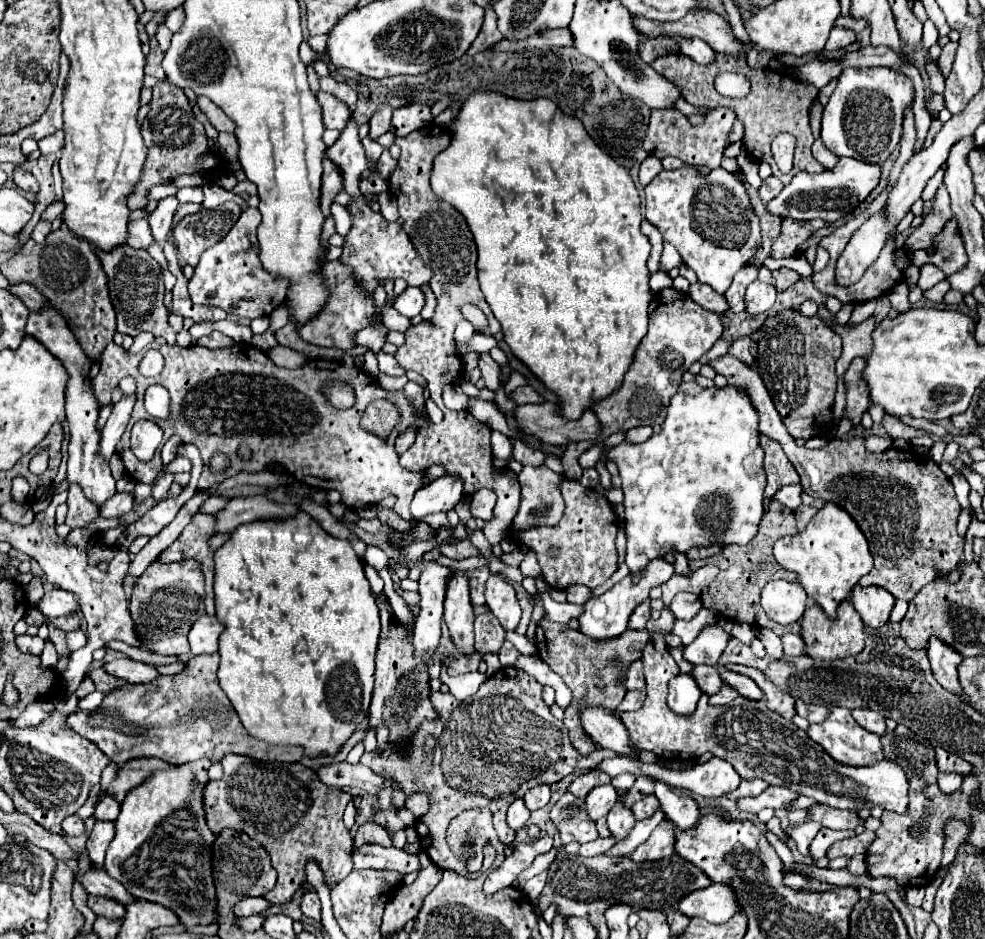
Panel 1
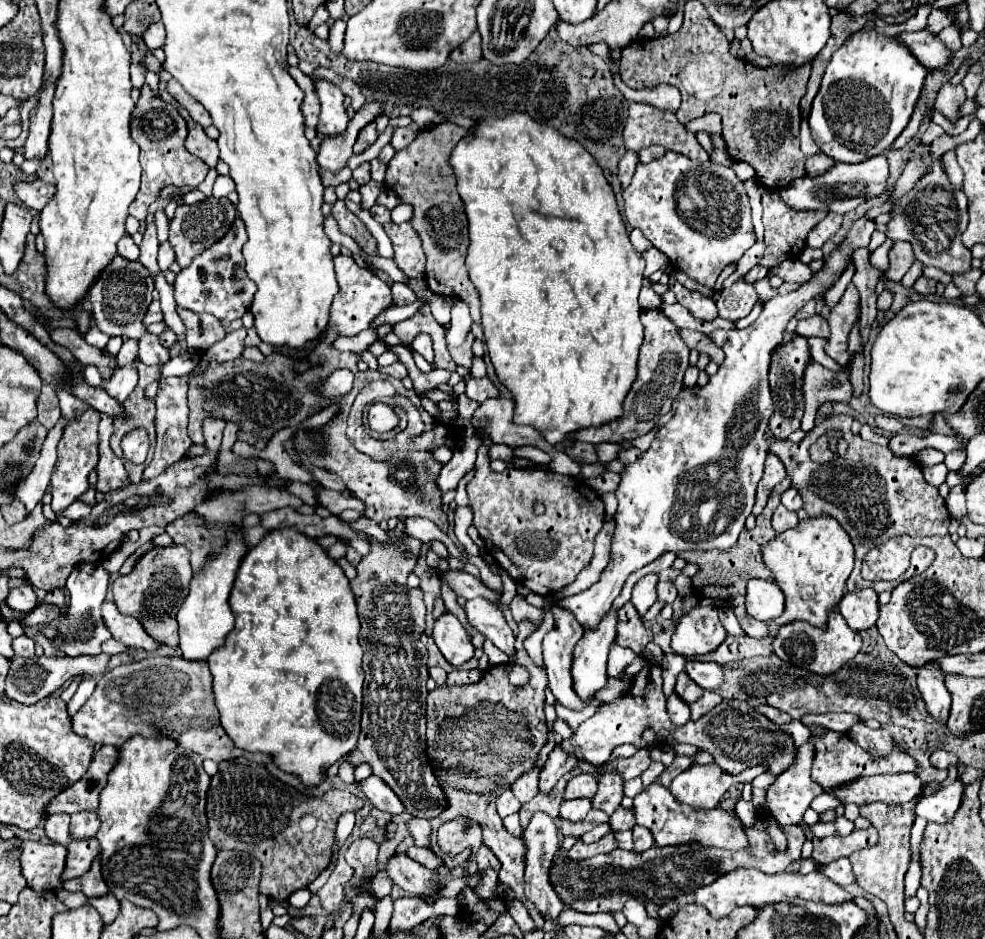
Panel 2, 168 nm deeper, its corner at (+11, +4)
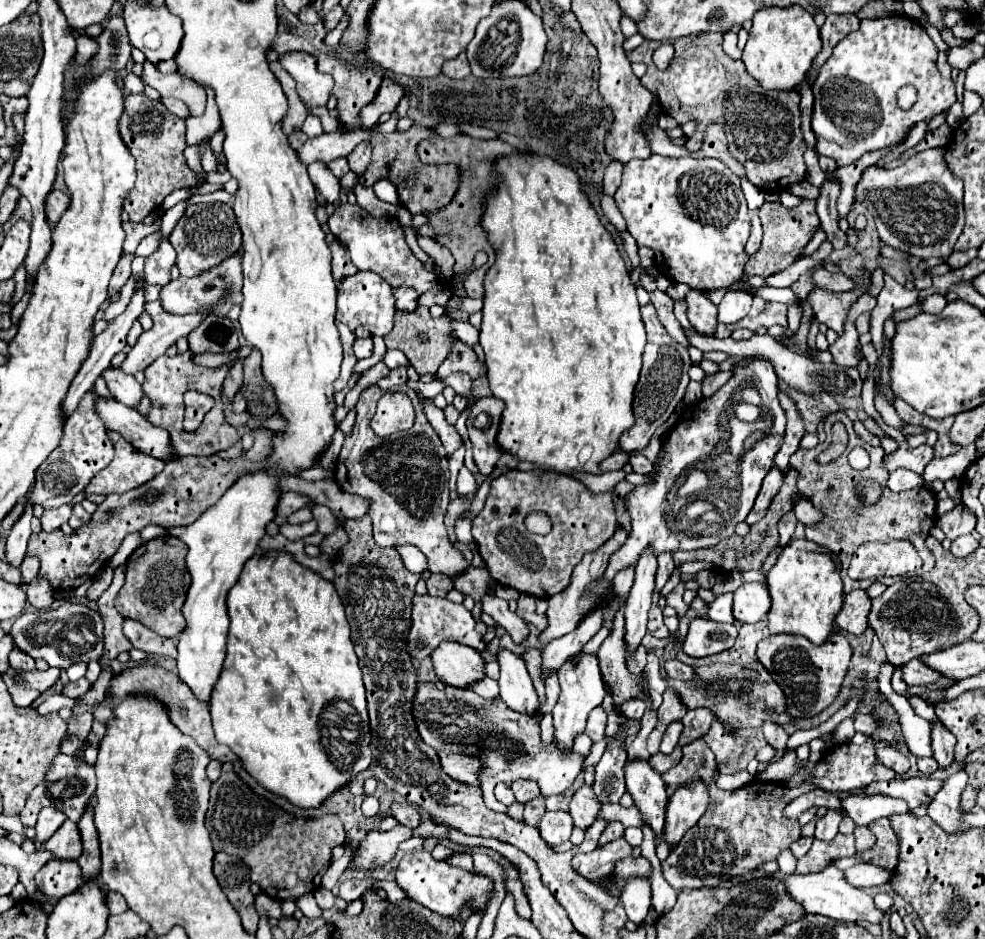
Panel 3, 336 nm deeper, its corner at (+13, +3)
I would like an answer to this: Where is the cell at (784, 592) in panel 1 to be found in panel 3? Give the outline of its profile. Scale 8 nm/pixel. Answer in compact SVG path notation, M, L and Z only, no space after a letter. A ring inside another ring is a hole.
M745 583L735 591L733 615L739 623L757 623L771 609L771 595L765 583Z

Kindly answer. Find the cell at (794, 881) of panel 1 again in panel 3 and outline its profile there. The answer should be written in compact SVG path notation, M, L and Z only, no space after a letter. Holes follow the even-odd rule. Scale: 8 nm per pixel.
M827 867L819 873L809 873L809 875L785 875L785 873L765 873L765 871L749 871L741 877L737 877L737 883L747 883L751 879L761 879L761 877L775 877L785 885L787 895L799 903L805 913L819 913L819 915L827 915L831 919L839 919L839 921L869 921L869 923L879 923L883 913L875 907L873 897L869 897L867 893L863 893L861 889L849 885L843 877L843 871L835 869L835 867Z

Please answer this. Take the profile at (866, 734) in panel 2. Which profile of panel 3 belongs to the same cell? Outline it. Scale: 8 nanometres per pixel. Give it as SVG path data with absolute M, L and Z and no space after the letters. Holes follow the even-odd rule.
M873 741L873 747L875 747L875 757L885 767L893 769L897 775L903 775L909 769L907 757L901 751L897 751L891 743L887 743L887 741Z

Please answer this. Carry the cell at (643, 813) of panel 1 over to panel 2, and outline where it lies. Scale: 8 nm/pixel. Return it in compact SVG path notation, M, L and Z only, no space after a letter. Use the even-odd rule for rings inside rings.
M619 808L613 812L613 816L609 818L609 826L613 832L621 832L621 830L631 830L635 826L635 816L631 810Z

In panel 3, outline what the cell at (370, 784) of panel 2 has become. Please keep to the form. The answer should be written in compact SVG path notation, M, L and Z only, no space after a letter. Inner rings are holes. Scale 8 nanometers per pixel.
M391 803L391 815L401 823L401 825L407 825L409 829L417 827L419 821L421 821L421 815L415 807L407 805L407 803Z

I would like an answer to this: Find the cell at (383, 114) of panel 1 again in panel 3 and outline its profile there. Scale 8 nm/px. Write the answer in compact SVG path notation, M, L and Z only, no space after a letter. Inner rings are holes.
M361 141L353 151L351 155L347 157L349 159L349 167L353 173L361 175L365 171L365 165L369 165L371 161L371 143L369 141Z

